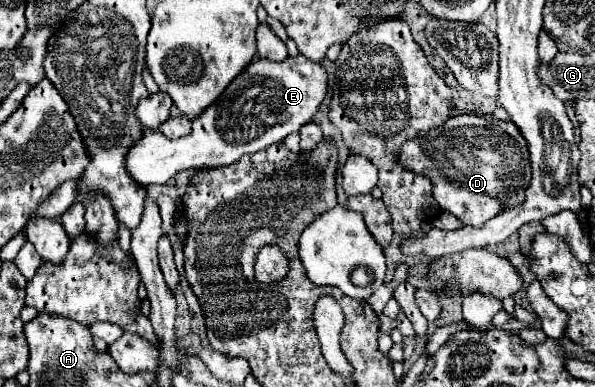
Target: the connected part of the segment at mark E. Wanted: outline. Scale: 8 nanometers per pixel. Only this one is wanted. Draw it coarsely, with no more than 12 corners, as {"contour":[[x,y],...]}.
{"contour":[[305,55],[253,59],[167,139],[143,131],[127,171],[143,187],[281,143],[327,97]]}

